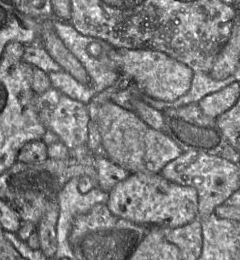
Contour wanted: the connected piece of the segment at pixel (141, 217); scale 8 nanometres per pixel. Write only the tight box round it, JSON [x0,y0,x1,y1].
[107,173,198,228]

